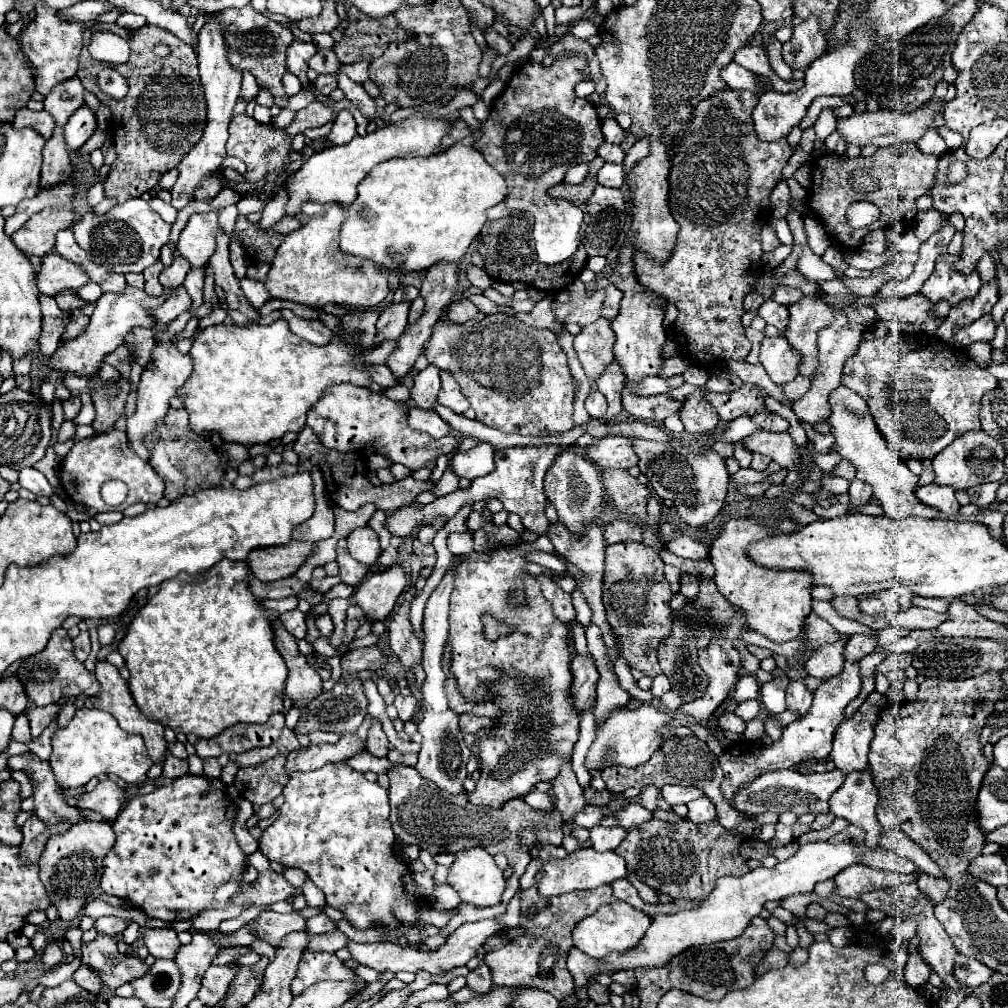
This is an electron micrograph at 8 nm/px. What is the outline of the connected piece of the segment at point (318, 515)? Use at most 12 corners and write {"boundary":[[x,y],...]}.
{"boundary":[[311,470],[316,512],[294,528],[294,540],[318,542],[334,532],[324,478]]}

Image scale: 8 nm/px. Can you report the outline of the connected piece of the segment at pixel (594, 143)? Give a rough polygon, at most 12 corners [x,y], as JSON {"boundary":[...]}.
{"boundary":[[584,56],[518,68],[474,148],[508,184],[488,220],[534,214],[560,264],[584,212],[546,190],[604,142],[574,94]]}

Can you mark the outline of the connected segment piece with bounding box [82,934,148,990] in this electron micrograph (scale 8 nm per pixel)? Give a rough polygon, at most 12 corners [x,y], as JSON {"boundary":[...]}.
{"boundary":[[116,936],[82,942],[82,964],[112,990],[148,970]]}

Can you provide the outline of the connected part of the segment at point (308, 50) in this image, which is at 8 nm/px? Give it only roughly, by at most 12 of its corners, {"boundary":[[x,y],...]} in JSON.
{"boundary":[[294,40],[286,50],[286,68],[298,76],[302,90],[312,88],[306,78],[308,60],[316,46]]}

